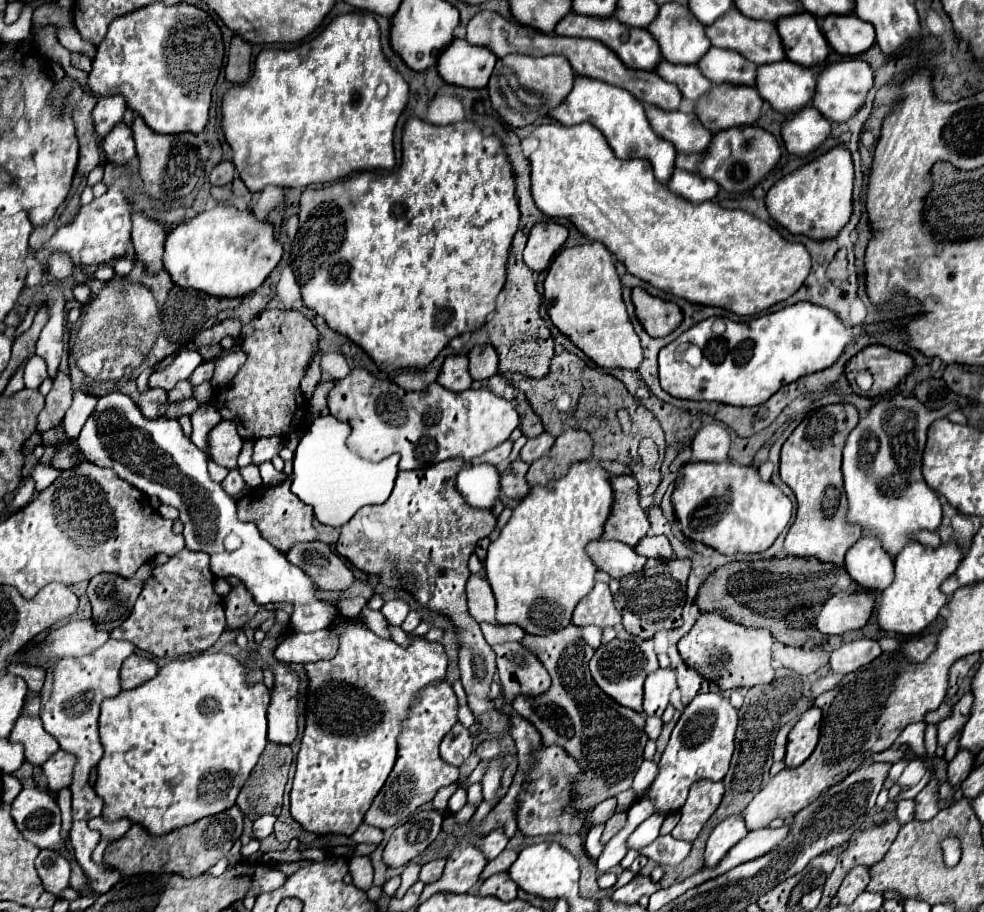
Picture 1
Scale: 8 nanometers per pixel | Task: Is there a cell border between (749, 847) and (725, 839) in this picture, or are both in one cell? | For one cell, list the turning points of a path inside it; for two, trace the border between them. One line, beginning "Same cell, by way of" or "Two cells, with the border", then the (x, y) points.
Two cells, with the border (718, 866), (729, 854), (729, 851), (735, 845), (738, 845), (738, 842), (741, 842), (742, 838), (745, 838), (749, 833)

